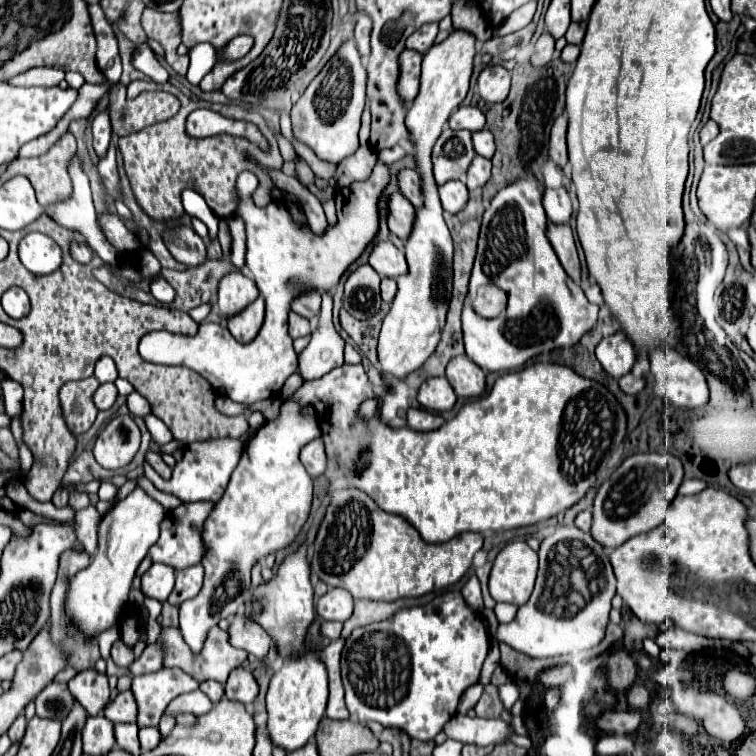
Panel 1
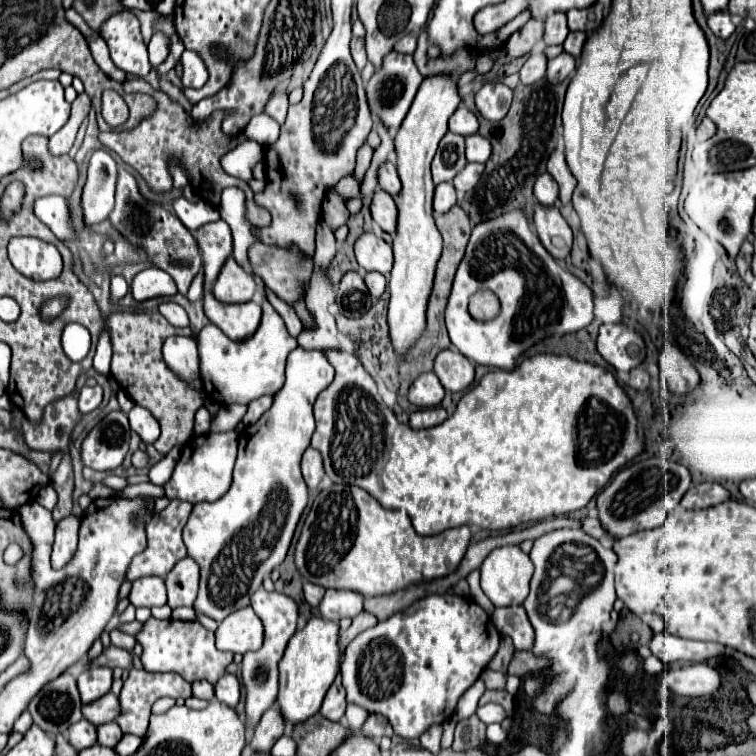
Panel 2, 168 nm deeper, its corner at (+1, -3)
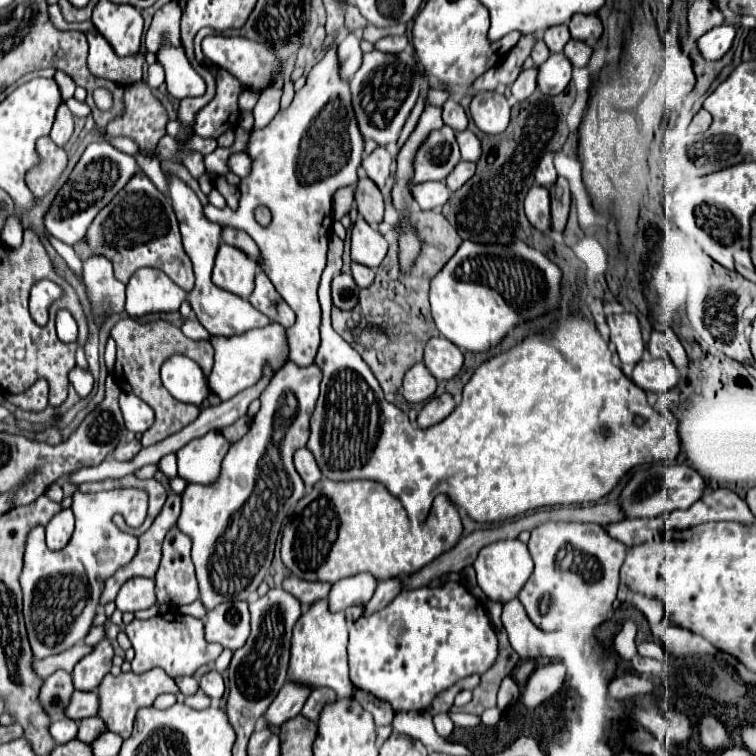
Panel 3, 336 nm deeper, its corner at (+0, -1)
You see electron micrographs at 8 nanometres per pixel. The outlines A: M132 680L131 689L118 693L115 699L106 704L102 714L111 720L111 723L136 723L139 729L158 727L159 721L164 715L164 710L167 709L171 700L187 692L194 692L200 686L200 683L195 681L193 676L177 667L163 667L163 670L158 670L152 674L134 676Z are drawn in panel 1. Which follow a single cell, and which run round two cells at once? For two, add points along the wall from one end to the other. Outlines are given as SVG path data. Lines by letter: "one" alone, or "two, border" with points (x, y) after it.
A: two, border (130, 689), (137, 707), (136, 722)

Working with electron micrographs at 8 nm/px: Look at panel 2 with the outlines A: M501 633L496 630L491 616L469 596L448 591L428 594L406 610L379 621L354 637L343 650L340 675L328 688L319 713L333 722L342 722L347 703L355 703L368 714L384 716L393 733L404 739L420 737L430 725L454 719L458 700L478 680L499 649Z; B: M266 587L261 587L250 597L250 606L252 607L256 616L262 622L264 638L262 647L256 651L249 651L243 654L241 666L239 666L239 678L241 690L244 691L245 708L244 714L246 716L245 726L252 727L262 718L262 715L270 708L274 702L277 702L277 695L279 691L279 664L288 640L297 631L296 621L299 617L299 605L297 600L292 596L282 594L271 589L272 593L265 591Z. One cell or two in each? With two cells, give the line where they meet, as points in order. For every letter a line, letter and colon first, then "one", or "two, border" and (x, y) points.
A: two, border (340, 675), (344, 698), (347, 702)
B: one

